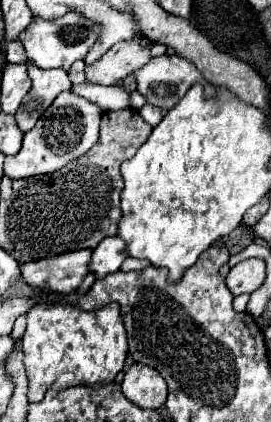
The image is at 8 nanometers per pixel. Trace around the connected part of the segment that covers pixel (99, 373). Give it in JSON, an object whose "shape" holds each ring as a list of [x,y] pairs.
{"shape":[[[108,303],[102,309],[96,311],[80,311],[70,305],[34,305],[26,313],[26,333],[22,337],[22,351],[24,351],[24,363],[28,371],[28,401],[40,401],[44,393],[54,385],[60,383],[62,389],[68,389],[72,385],[106,385],[114,381],[116,373],[122,371],[128,355],[127,333],[120,317],[120,305]]]}

